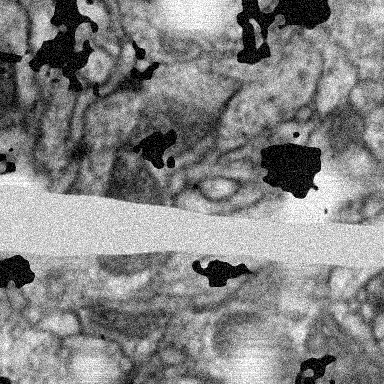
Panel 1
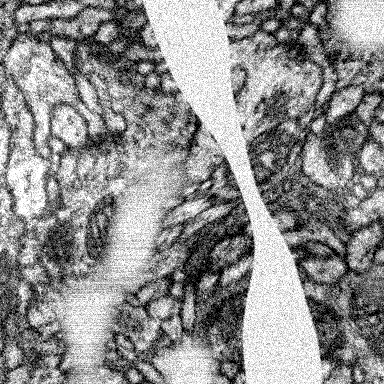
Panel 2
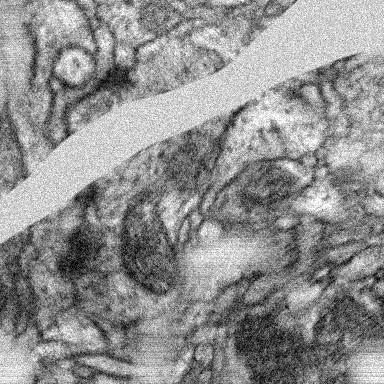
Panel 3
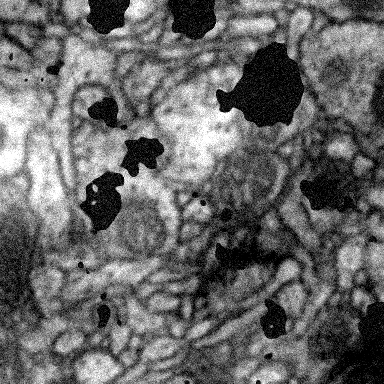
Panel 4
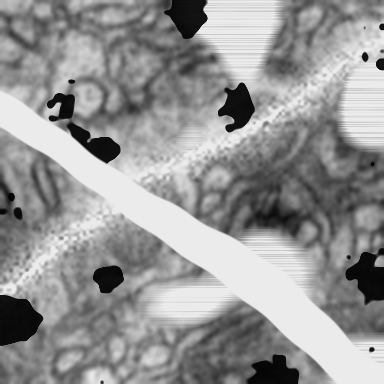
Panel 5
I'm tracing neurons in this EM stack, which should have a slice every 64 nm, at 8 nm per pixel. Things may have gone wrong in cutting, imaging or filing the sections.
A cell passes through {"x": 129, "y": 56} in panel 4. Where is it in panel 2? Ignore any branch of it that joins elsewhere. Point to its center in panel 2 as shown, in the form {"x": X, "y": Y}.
{"x": 87, "y": 93}

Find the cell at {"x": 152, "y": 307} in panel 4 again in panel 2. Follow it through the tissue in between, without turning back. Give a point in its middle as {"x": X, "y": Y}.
{"x": 162, "y": 309}

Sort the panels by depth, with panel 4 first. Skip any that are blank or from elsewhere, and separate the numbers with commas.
4, 5, 2, 3, 1

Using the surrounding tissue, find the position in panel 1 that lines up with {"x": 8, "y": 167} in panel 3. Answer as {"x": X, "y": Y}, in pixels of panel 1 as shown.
{"x": 29, "y": 166}

